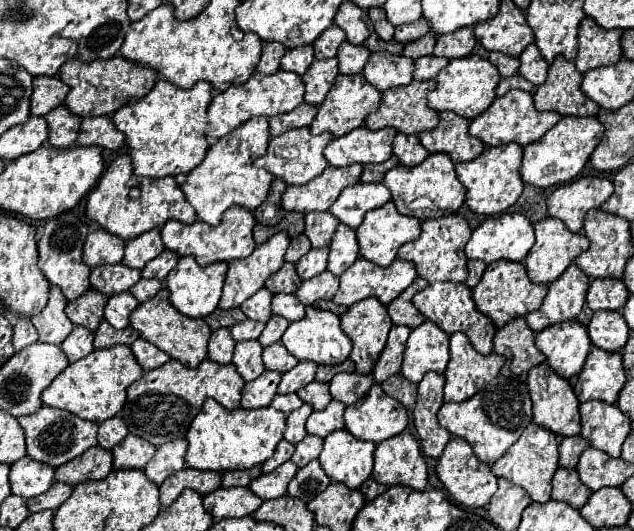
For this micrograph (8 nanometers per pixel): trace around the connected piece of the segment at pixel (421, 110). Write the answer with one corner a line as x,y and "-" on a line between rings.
413,81
409,85
403,87
395,87
395,89
387,89
385,93
381,93
381,105
375,113
367,115
365,119
365,127
369,127
371,131
381,129
381,127
395,127
399,133
407,133
407,135
417,135
421,131
429,131
439,123
439,113
427,107
427,91
435,89
435,81

